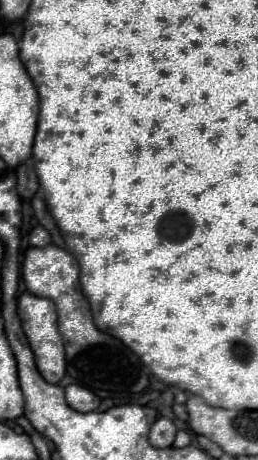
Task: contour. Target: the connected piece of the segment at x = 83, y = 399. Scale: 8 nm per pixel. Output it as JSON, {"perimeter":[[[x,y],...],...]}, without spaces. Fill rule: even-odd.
{"perimeter":[[[81,385],[65,387],[65,395],[67,395],[67,403],[77,411],[97,411],[101,403],[101,399],[95,393],[91,393]]]}

